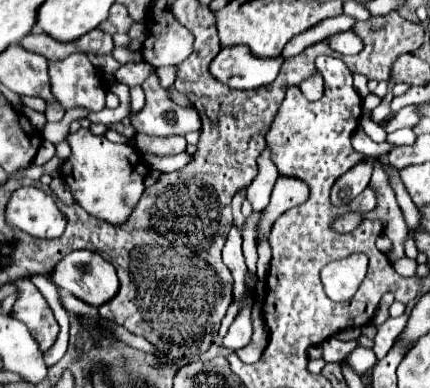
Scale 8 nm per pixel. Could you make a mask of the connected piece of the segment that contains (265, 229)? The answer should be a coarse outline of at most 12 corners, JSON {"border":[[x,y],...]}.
{"border":[[279,177],[263,211],[259,233],[293,205],[309,197],[309,185]]}

